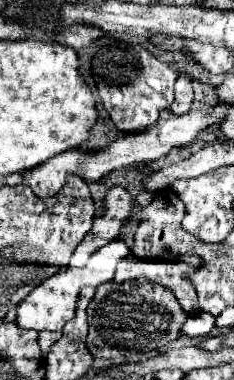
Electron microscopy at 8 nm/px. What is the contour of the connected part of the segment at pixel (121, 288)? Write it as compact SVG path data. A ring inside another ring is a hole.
M131 279L123 283L103 283L97 287L97 293L87 307L87 349L95 359L113 359L115 363L149 359L181 337L185 319L187 315L175 295L155 281Z

